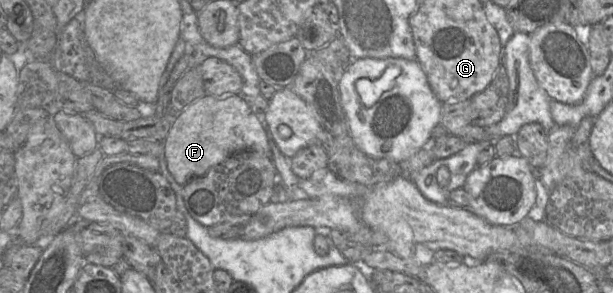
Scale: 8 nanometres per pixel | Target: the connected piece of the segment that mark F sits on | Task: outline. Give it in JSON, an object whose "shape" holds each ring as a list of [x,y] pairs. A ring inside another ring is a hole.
{"shape":[[[205,94],[193,101],[178,113],[164,148],[168,170],[183,186],[239,151],[253,150],[271,157],[266,131],[242,94]]]}

